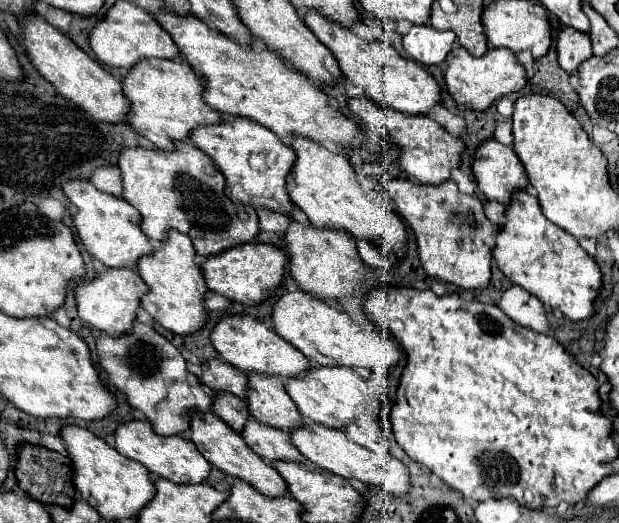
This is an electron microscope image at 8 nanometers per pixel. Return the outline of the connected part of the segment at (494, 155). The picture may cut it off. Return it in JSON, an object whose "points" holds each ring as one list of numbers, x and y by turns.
{"points":[[494,139,482,143,480,157,474,159,472,171,480,191,504,207,510,203,514,193,528,187,526,171,514,149]]}

